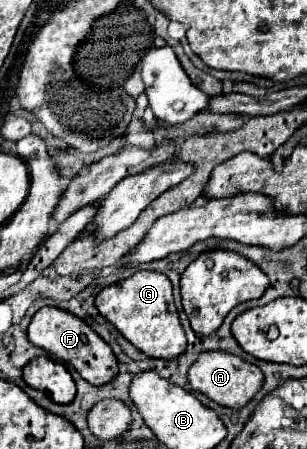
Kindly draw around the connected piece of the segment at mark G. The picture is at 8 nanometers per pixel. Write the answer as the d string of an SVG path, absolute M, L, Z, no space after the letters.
M139 270L123 282L107 286L95 300L97 310L107 318L137 350L145 356L175 360L187 350L187 336L181 328L177 308L173 304L171 282L161 272Z

